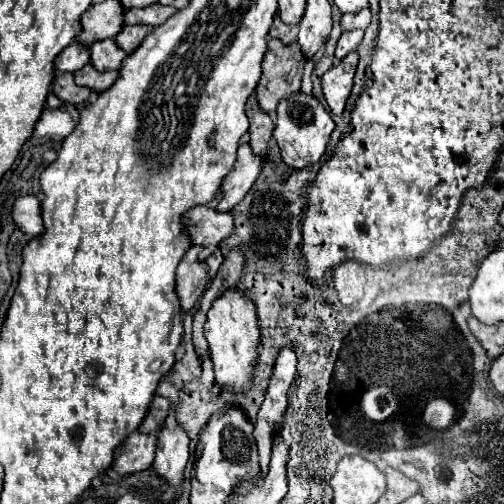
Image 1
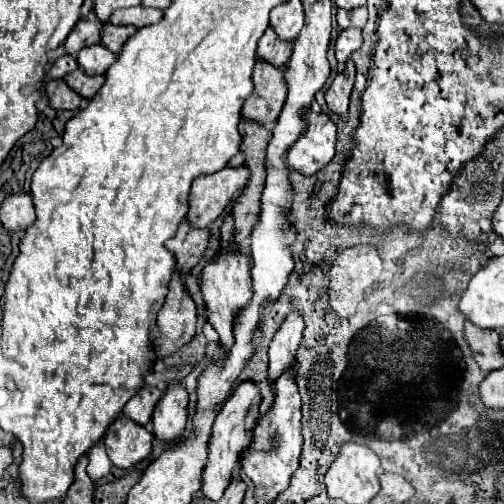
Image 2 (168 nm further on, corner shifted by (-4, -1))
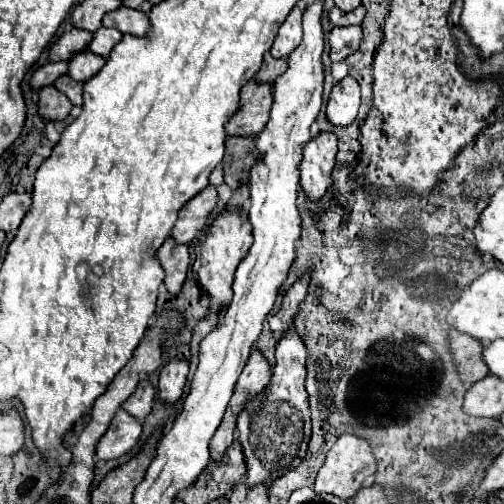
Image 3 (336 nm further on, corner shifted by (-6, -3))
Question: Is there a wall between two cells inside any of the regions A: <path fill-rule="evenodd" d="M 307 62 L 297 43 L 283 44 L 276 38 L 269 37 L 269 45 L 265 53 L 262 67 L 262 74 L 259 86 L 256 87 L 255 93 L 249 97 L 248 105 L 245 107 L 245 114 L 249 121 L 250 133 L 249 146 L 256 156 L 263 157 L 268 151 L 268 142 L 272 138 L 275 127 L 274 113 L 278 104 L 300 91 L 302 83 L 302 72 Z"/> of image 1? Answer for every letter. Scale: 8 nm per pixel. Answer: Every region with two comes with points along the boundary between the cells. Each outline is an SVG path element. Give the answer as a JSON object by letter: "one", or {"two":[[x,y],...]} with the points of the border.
{"A":{"two":[[254,94],[257,104],[264,111],[272,115]]}}

